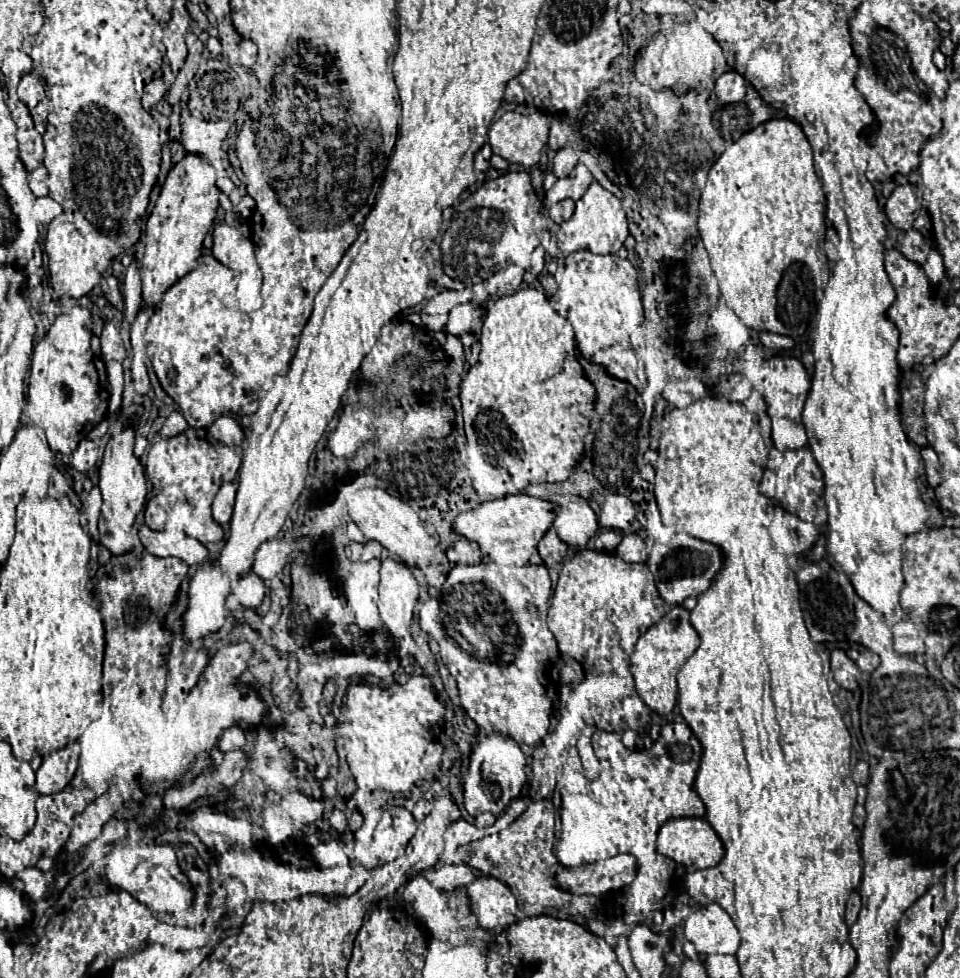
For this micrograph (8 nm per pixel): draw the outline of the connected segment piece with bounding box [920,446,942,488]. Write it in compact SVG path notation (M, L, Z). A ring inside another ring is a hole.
M922 448L920 450L920 456L924 460L924 466L926 466L926 472L928 472L928 482L930 486L938 486L942 482L942 476L940 476L940 462L938 462L938 456L932 448Z

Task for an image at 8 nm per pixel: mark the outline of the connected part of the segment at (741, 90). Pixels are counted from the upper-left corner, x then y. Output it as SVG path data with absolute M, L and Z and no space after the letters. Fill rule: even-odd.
M726 72L722 74L716 84L714 84L714 94L720 102L738 102L744 98L746 94L746 86L744 86L744 78L736 72Z

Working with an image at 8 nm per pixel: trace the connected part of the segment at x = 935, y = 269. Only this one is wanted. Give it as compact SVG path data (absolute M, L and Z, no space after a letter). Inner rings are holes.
M932 250L932 252L928 254L928 260L926 260L926 264L924 264L922 268L924 268L924 274L928 276L928 282L930 282L932 286L938 286L938 282L940 282L942 276L944 276L944 266L942 266L942 260L940 260L940 256L938 256L936 250Z

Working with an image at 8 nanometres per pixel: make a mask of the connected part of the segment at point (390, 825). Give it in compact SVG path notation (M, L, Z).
M392 808L392 812L384 812L380 824L376 826L370 848L356 844L354 848L356 864L368 870L392 862L394 858L404 854L404 848L408 846L414 832L416 832L416 820L408 810Z

